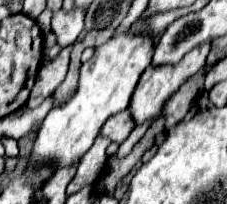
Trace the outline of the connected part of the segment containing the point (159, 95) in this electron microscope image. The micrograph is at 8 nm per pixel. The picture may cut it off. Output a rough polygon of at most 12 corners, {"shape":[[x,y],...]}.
{"shape":[[209,43],[177,65],[143,71],[127,111],[135,125],[159,117],[185,81],[203,69]]}

